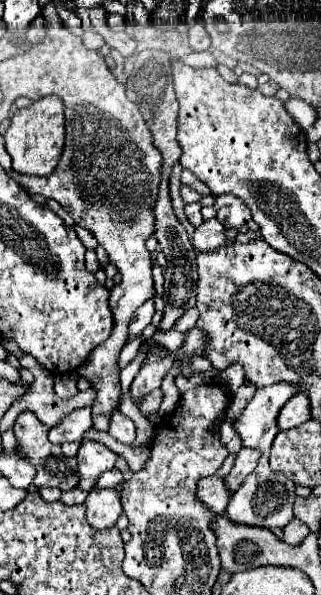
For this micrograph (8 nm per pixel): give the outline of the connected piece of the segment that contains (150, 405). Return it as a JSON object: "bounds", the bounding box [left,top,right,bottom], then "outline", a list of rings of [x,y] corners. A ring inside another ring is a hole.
{"bounds":[141,390,163,414],"outline":[[[155,390],[155,392],[153,392],[149,398],[145,398],[145,402],[141,404],[141,412],[143,412],[143,414],[153,414],[153,412],[159,410],[161,402],[163,402],[163,390]]]}

